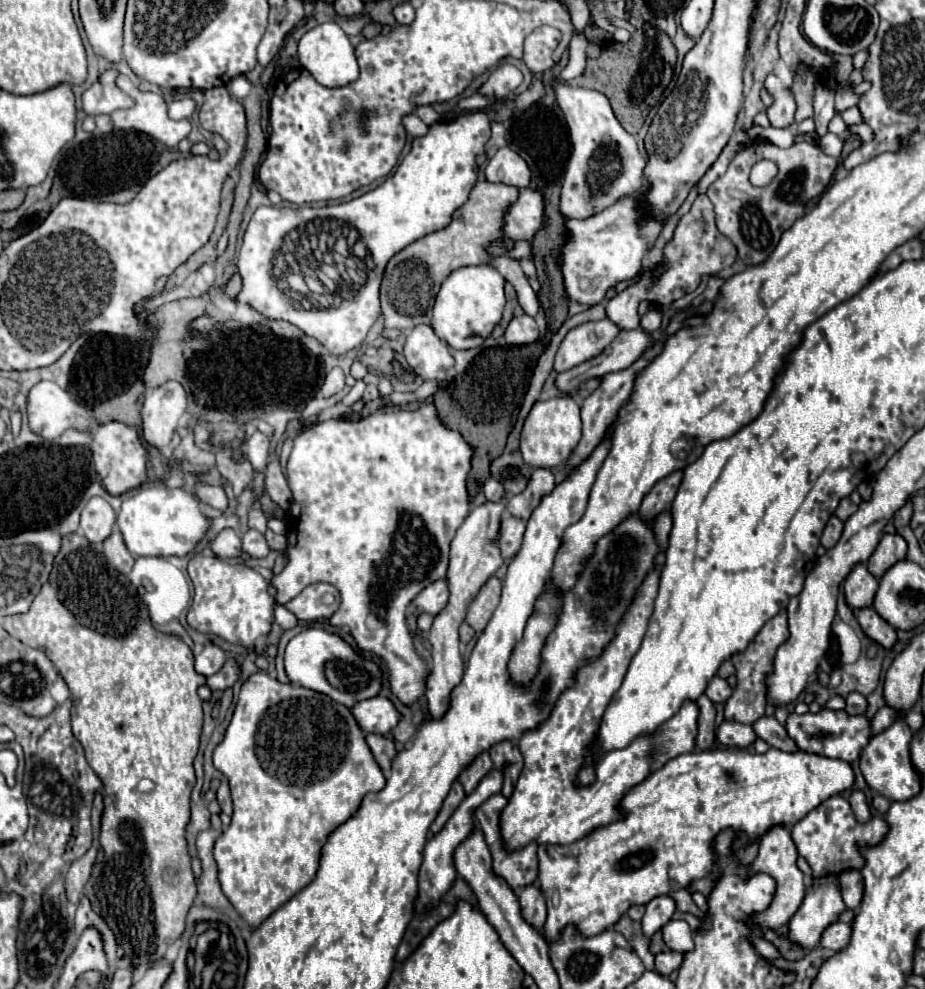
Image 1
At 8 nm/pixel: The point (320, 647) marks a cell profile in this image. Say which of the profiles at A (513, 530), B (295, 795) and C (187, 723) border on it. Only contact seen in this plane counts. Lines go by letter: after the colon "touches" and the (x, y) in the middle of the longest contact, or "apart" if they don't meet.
A: apart
B: touches (319, 692)
C: apart

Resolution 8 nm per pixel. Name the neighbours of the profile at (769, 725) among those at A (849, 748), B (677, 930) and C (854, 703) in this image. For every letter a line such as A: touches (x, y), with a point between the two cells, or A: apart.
A: touches (790, 737)
B: apart
C: apart

